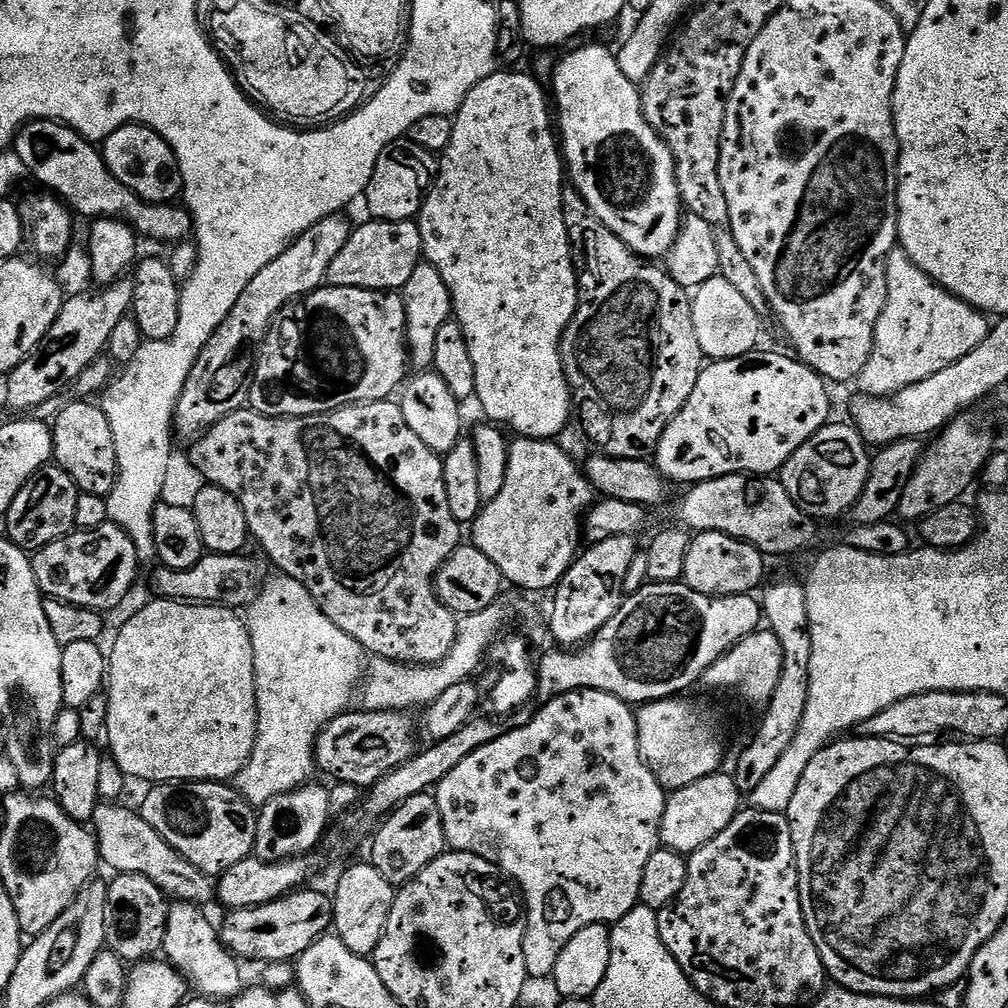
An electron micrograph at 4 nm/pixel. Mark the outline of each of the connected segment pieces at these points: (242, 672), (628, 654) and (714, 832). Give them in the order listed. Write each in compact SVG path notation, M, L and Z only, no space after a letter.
M153 599L153 604L136 612L120 628L116 641L110 648L110 663L106 677L106 695L108 698L108 734L106 745L111 759L118 762L125 777L136 780L148 780L152 784L170 784L173 782L232 782L243 770L250 754L254 750L256 731L258 730L258 710L256 709L256 671L254 670L254 646L248 625L240 620L231 608L215 604L182 604L179 600Z
M649 582L643 588L639 588L637 592L631 593L620 605L619 610L614 614L614 618L610 618L610 622L606 622L606 626L602 626L602 630L598 630L592 635L592 639L587 644L573 647L571 650L565 650L563 647L553 647L553 652L548 652L540 660L540 665L534 668L534 696L540 699L540 702L547 702L558 698L562 694L570 694L578 690L598 690L606 694L614 694L619 700L625 700L627 704L633 706L643 706L652 703L654 700L666 700L669 698L679 697L687 690L691 684L699 685L704 679L704 671L710 666L714 666L714 662L718 662L718 658L722 658L734 645L742 642L750 634L758 631L762 624L762 604L755 595L745 594L742 596L707 596L706 594L698 594L694 589L688 587L683 582L673 582L670 584L657 584Z
M721 770L707 776L698 778L698 782L690 782L690 786L682 786L675 789L664 801L664 813L662 814L662 826L660 827L660 843L663 847L691 854L698 851L706 842L718 838L726 826L742 810L742 793L736 785L735 775L726 774Z

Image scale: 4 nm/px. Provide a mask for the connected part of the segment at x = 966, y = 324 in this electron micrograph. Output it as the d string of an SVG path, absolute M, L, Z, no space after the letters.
M899 246L888 255L886 286L886 306L874 330L872 356L858 377L863 395L892 396L906 390L906 386L946 370L988 337L989 317L935 284Z

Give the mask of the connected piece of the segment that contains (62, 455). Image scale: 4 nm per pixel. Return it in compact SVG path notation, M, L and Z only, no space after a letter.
M68 404L56 416L56 424L51 425L52 430L52 455L55 463L59 464L70 478L80 487L81 492L98 494L107 498L112 493L118 475L118 454L114 450L114 434L110 434L110 422L106 422L103 407L92 404Z

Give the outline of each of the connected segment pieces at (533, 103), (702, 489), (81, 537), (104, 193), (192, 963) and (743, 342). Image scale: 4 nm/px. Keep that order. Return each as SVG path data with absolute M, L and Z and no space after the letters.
M497 70L497 71L495 71L495 72L493 72L493 73L492 73L492 75L491 75L491 76L487 76L487 77L486 77L486 79L485 79L485 80L483 80L483 81L482 81L482 82L478 82L478 83L477 83L477 84L476 84L476 85L475 85L475 86L473 86L473 88L472 88L472 89L471 89L471 90L470 90L470 94L466 94L466 98L465 98L465 99L464 99L464 101L463 101L463 102L462 102L462 106L461 106L461 107L460 107L460 108L459 108L459 110L458 110L458 111L457 111L457 112L456 112L456 113L455 113L455 114L454 114L454 119L453 119L453 121L452 121L452 125L453 125L453 126L454 126L454 134L453 134L453 135L452 135L452 137L451 137L451 138L450 138L450 146L449 146L449 147L448 147L448 148L447 148L447 150L446 150L446 151L445 151L445 152L444 152L444 153L442 153L442 155L441 155L441 156L440 156L440 157L439 157L439 160L438 160L438 171L437 171L437 172L436 172L436 173L435 173L435 176L434 176L434 179L433 179L433 181L432 181L432 187L431 187L431 188L429 188L429 190L428 190L428 194L427 194L427 196L425 196L425 198L424 198L424 204L423 204L423 205L422 205L422 206L421 206L421 207L420 207L420 215L419 215L419 217L418 217L418 223L419 223L419 225L420 225L420 233L421 233L421 234L422 234L422 250L423 250L423 251L424 251L424 254L423 254L423 259L424 259L424 260L425 260L425 261L427 261L427 263L430 263L430 264L432 264L432 265L433 265L433 266L434 266L434 270L438 270L438 274L442 274L442 282L446 282L446 288L447 288L447 289L448 289L448 290L450 290L450 298L451 298L451 299L452 299L452 310L453 310L453 313L454 313L454 319L455 319L455 321L456 321L456 323L457 323L457 324L460 324L460 325L461 325L461 326L462 326L462 334L466 334L466 346L470 346L470 359L471 359L471 360L472 360L472 361L474 361L474 382L475 382L475 383L476 383L476 395L475 395L475 399L476 399L476 400L477 400L477 401L479 401L479 400L480 400L480 404L481 404L481 406L482 406L482 407L484 407L484 412L485 412L485 414L486 414L486 415L488 415L488 416L485 416L485 417L487 417L487 419L488 419L488 420L489 420L489 421L492 421L492 422L495 422L495 423L496 423L496 424L497 424L497 425L500 425L500 426L503 426L503 427L504 427L504 428L505 428L505 429L508 429L508 428L513 428L513 430L514 430L514 431L516 431L516 433L515 433L515 435L516 435L516 436L517 436L517 437L522 437L522 436L528 436L528 437L530 437L530 439L532 439L532 440L551 440L551 439L553 439L553 438L556 438L556 437L559 437L559 435L558 435L558 434L559 434L559 432L560 432L560 431L562 431L562 430L563 430L563 428L564 428L564 427L566 427L566 426L567 426L567 424L568 424L568 419L570 419L570 418L571 418L571 419L573 419L573 416L574 416L574 405L573 405L573 403L572 403L572 390L571 390L571 388L569 388L569 386L568 386L568 379L567 379L567 378L566 378L566 374L565 374L565 373L564 373L564 363L563 363L563 362L562 362L562 358L561 358L561 357L560 357L560 340L561 340L561 339L562 339L562 338L563 338L563 337L564 337L564 331L565 331L565 330L566 330L566 326L567 326L567 325L568 325L568 323L569 323L569 322L570 322L570 318L574 318L574 314L575 314L575 313L576 313L576 304L577 304L577 302L578 302L578 301L579 301L579 300L580 300L580 286L579 286L579 284L577 284L577 282L576 282L576 263L575 263L575 262L574 262L574 261L572 261L572 247L571 247L571 246L570 246L570 242L569 242L569 241L568 241L568 227L567 227L567 226L566 226L566 222L565 222L565 221L564 221L564 215L563 215L563 214L562 214L562 194L563 194L563 193L564 193L564 189L565 189L565 187L566 187L566 165L565 165L565 163L564 163L564 161L563 161L563 159L562 159L562 148L561 148L561 145L560 145L560 144L559 144L559 143L558 143L558 136L557 136L557 133L556 133L556 132L555 132L555 131L554 131L554 120L553 120L553 117L552 117L552 120L551 120L551 118L550 118L550 117L548 117L548 104L549 104L549 108L550 108L550 102L549 102L549 99L548 99L548 102L547 102L547 100L546 100L546 99L545 99L545 98L544 98L544 92L545 92L545 96L546 96L546 90L545 90L545 87L544 87L544 90L543 90L543 88L542 88L542 87L541 87L541 86L540 86L540 84L541 84L541 81L540 81L540 80L539 80L539 79L537 79L537 77L536 77L536 76L535 76L535 75L532 75L532 74L529 74L529 76L527 76L527 74L526 74L526 73L524 73L524 72L516 72L516 71L520 71L520 70Z
M737 474L704 480L685 492L688 493L680 504L679 523L693 533L717 532L735 540L745 540L768 558L792 556L816 540L817 521L796 505L779 479Z
M111 522L89 532L74 530L68 536L50 542L50 546L31 553L31 558L34 578L45 597L74 606L93 608L101 614L108 614L111 608L118 607L127 598L128 591L136 584L136 571L141 571L142 568L138 554L134 550L134 542L130 542L130 534L126 534L126 530Z
M30 120L16 133L14 151L28 167L31 179L45 184L49 193L63 200L77 217L127 220L137 237L161 240L167 246L187 241L193 235L192 216L179 203L148 203L110 174L101 149L73 128L56 120Z
M169 903L162 952L167 963L171 964L191 987L193 984L200 991L197 993L201 997L209 1000L228 1000L231 996L239 996L242 991L242 964L220 943L217 925L212 925L211 918L204 912L207 911L198 904Z
M716 275L701 288L695 289L692 296L692 317L694 334L698 334L698 346L702 346L709 361L738 358L753 351L760 340L761 313L746 302L744 293L734 290L727 278Z

